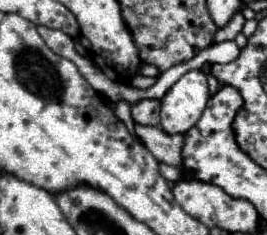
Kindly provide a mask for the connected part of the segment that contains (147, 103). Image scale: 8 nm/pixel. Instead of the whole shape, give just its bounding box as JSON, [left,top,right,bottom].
[131,99,159,125]

